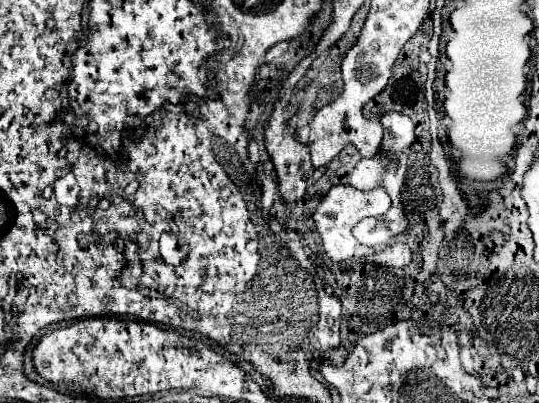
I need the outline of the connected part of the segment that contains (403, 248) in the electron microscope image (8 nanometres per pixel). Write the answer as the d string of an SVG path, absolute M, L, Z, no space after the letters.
M398 243L384 249L382 253L374 253L372 257L366 257L366 261L376 265L386 265L386 267L406 267L412 261L412 251L408 245Z

